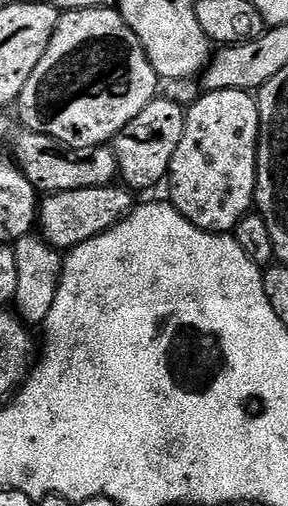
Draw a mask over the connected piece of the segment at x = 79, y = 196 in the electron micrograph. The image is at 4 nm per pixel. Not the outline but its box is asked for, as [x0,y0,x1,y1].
[37,185,134,251]

